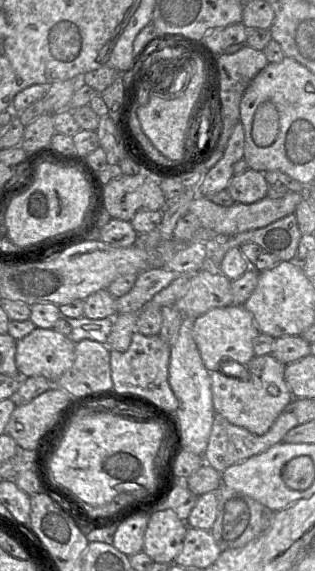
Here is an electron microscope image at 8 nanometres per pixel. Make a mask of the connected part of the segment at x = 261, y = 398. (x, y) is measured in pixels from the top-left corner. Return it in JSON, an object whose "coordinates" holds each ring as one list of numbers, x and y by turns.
{"coordinates":[[264,355,255,356,249,362,248,380,229,377,219,371,210,372,215,414,253,434,267,433,282,411,294,400,284,379,286,366,273,355]]}

